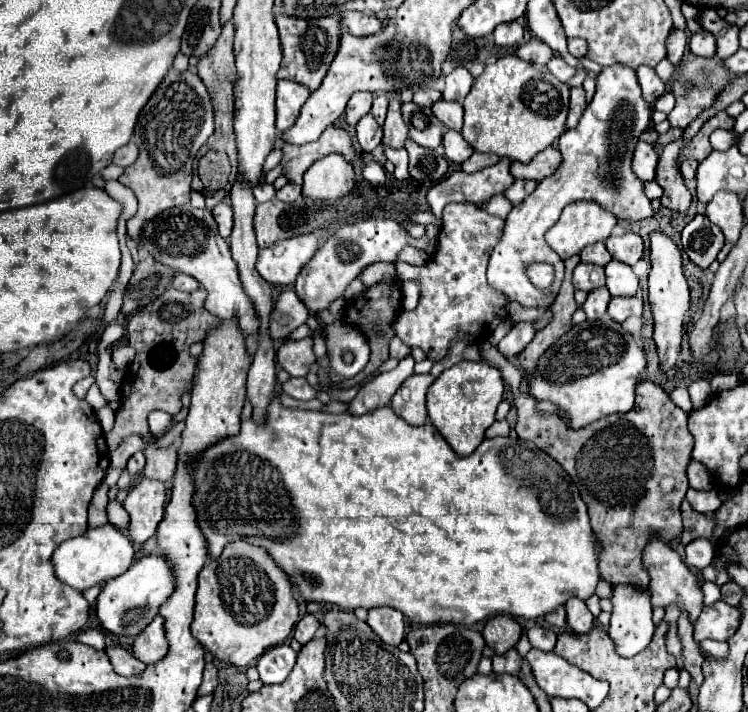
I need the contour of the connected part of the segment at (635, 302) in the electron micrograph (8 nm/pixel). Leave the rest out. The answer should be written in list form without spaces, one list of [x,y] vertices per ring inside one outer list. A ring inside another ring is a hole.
[[[638,296],[612,298],[608,304],[608,314],[616,322],[624,322],[630,316],[642,316],[642,300]]]

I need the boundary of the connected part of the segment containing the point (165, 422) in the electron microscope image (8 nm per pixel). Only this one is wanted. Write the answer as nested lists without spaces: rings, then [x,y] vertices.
[[[154,410],[154,412],[148,416],[150,432],[152,432],[152,434],[156,434],[156,438],[164,436],[164,432],[168,432],[168,428],[170,428],[170,420],[172,420],[172,416],[170,416],[170,414],[160,412],[160,410]]]

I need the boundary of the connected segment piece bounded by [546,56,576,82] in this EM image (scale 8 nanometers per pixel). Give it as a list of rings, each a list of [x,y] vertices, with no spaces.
[[[554,56],[546,66],[550,68],[550,72],[552,72],[560,82],[568,82],[568,80],[576,74],[576,68],[568,66],[562,56]]]

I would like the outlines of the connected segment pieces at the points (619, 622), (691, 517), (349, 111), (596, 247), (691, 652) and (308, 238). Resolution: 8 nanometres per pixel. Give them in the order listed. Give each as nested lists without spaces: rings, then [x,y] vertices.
[[[618,584],[612,588],[612,606],[608,632],[616,642],[618,654],[634,656],[642,652],[654,634],[650,590]]]
[[[686,500],[682,502],[682,520],[684,520],[684,532],[682,532],[680,542],[684,546],[696,538],[710,538],[714,530],[714,520],[692,510],[692,506]]]
[[[372,92],[352,94],[352,98],[348,100],[348,106],[346,106],[346,122],[350,126],[354,126],[362,116],[366,116],[370,112],[370,108],[372,108],[372,100],[374,100]]]
[[[596,242],[596,244],[586,246],[586,248],[580,252],[580,258],[582,258],[582,262],[592,262],[592,264],[598,264],[598,266],[606,266],[606,264],[610,262],[608,258],[612,258],[612,256],[610,256],[610,252],[606,250],[604,242]]]
[[[686,612],[678,620],[678,638],[680,638],[680,644],[682,644],[684,668],[689,672],[692,680],[700,686],[704,679],[702,674],[702,654],[698,650],[698,644],[692,642],[692,632],[688,630],[688,616],[686,616]]]
[[[312,234],[290,238],[286,242],[276,242],[274,246],[260,250],[256,270],[270,284],[294,284],[306,262],[310,262],[310,258],[314,256],[316,248],[318,242]]]

